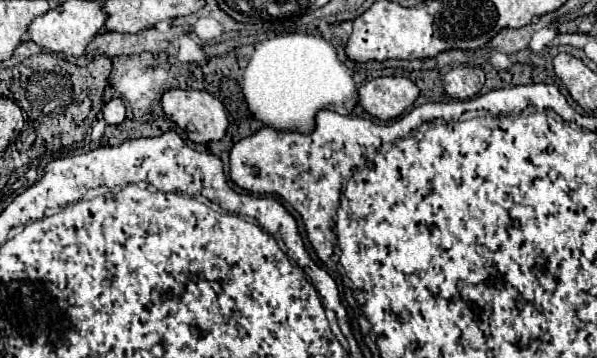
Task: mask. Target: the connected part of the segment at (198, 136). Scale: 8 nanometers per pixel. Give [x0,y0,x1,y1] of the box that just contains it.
[162,88,228,144]

